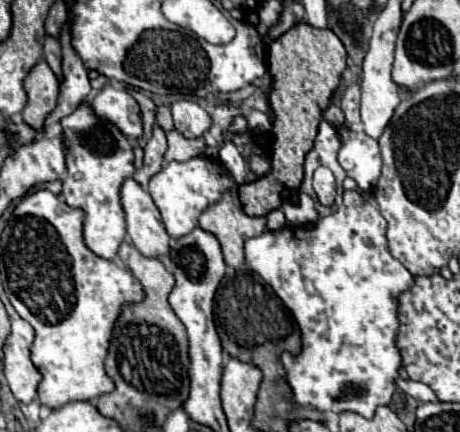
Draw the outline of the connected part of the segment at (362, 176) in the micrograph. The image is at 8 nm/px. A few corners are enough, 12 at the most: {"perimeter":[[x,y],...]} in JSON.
{"perimeter":[[340,129],[338,161],[360,189],[380,177],[376,139]]}

